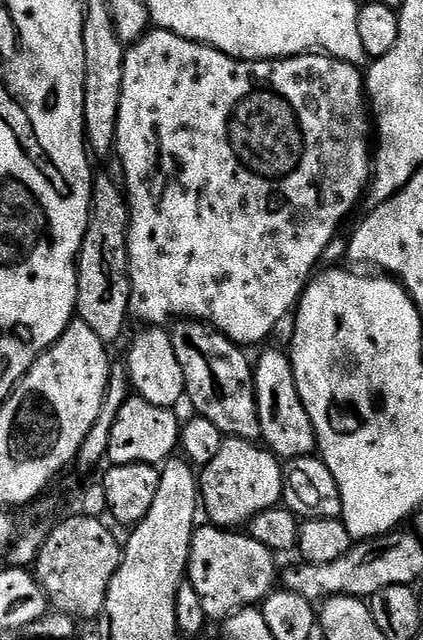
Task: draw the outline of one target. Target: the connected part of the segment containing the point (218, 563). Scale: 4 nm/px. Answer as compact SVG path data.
M210 523L198 526L191 540L186 580L205 606L205 615L219 623L237 611L258 606L277 585L276 554L243 531L228 531Z

